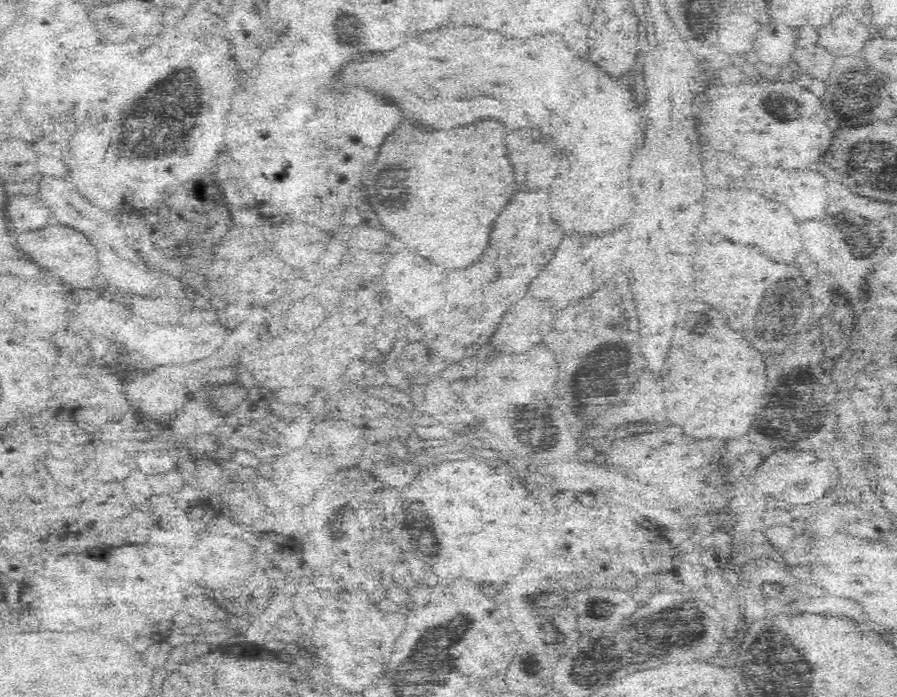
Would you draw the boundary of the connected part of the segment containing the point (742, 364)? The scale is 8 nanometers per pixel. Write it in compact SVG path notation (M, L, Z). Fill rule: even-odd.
M702 302L680 310L672 332L666 364L659 373L664 384L669 424L680 426L688 438L698 442L750 438L750 424L763 399L762 355L746 346L734 330L726 326L722 314Z

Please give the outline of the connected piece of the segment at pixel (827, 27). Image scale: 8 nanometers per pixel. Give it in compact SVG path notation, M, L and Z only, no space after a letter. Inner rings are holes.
M847 11L818 29L819 43L836 59L858 55L863 44L873 36L874 29Z

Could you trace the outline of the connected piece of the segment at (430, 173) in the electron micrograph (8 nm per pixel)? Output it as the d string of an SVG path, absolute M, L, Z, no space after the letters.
M476 120L434 134L410 136L408 130L396 130L392 138L380 146L378 158L370 168L370 180L359 195L358 214L390 232L393 239L402 240L408 250L418 252L444 270L470 266L486 248L486 238L498 214L518 192L510 160L506 158L506 134L508 130L494 120Z

